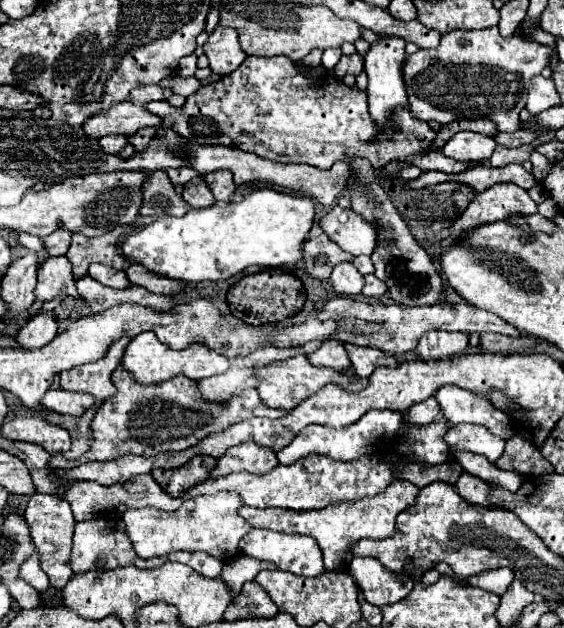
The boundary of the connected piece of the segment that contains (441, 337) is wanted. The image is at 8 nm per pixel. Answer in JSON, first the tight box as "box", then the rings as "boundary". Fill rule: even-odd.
{"box":[417,331,469,359],"boundary":[[[427,331],[417,345],[417,355],[423,359],[443,359],[457,355],[469,343],[467,333],[449,333],[449,331]]]}

